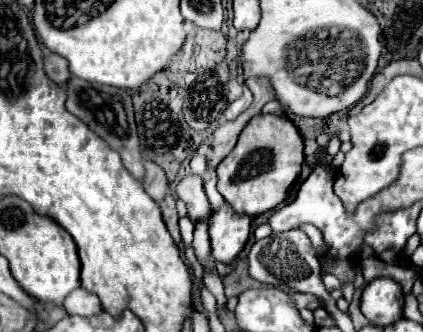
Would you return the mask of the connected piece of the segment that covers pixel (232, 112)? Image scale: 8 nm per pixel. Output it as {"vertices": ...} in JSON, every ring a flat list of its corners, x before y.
{"vertices":[[244,86,244,94,238,98,238,100,234,100,234,102,230,102,228,104,228,108,224,110,224,118,226,120,234,120,234,118,238,118,250,104,252,104,252,92,248,90,248,86]]}

